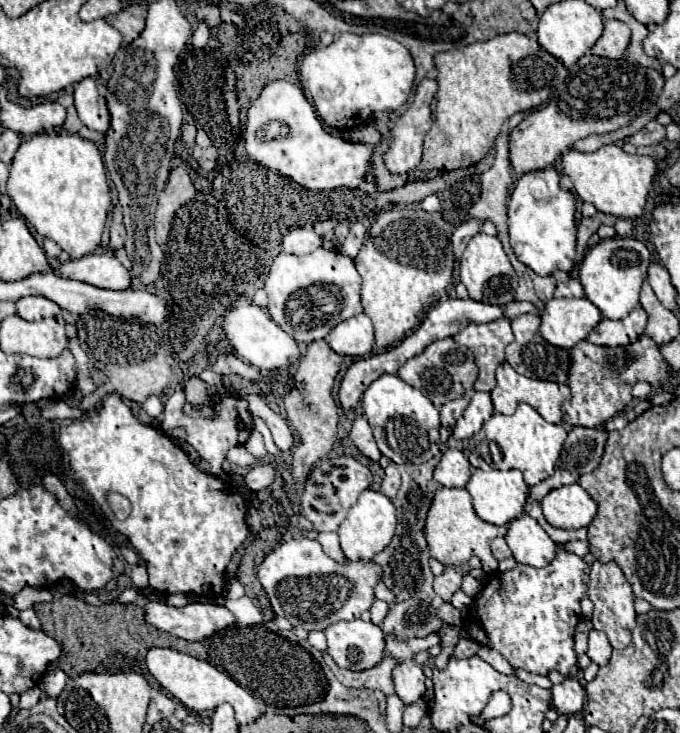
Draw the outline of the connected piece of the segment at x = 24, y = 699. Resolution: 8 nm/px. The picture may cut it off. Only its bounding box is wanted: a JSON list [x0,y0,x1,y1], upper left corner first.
[19,685,43,709]

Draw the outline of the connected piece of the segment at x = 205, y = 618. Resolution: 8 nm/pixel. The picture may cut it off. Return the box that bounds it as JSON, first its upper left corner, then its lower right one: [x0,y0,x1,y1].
[145,601,237,641]

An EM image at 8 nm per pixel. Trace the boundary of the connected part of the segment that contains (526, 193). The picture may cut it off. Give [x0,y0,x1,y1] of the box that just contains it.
[509,167,575,275]

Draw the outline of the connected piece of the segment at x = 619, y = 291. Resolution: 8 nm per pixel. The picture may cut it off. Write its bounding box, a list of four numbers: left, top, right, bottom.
[579,237,651,319]

